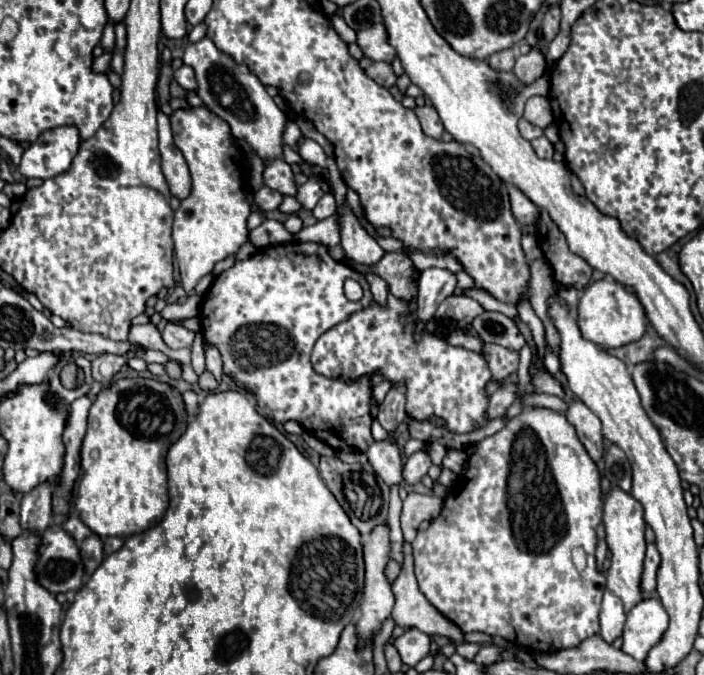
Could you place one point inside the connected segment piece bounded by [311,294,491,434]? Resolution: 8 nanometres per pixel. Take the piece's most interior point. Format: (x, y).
(442, 381)

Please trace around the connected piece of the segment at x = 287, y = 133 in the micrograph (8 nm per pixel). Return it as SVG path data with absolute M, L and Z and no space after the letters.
M289 121L283 132L283 141L289 146L294 146L302 136L301 130L295 121Z

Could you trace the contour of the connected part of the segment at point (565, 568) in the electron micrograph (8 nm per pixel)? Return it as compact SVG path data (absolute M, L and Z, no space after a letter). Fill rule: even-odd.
M531 408L523 410L517 418L511 418L509 424L477 444L473 456L469 456L469 468L465 474L457 478L457 484L449 490L445 498L445 506L437 520L431 520L431 526L425 532L419 532L413 540L413 556L415 556L415 576L419 582L419 590L427 596L427 600L453 624L457 624L463 632L485 632L489 636L501 636L519 648L525 648L533 654L553 652L555 648L575 648L585 638L595 636L599 632L599 610L601 598L605 590L605 576L597 570L595 564L595 548L597 548L597 526L601 524L601 480L599 470L591 456L585 452L585 446L579 442L575 428L567 422L565 416L547 410L547 408ZM573 548L583 548L587 552L587 568L579 572L573 564Z

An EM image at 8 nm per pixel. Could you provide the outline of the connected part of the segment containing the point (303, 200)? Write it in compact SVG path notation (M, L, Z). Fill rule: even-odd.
M309 178L303 186L299 186L299 188L297 188L297 194L295 194L295 198L299 200L299 204L301 204L305 210L313 210L321 196L323 196L323 188L321 188L315 180L311 180L311 178Z

